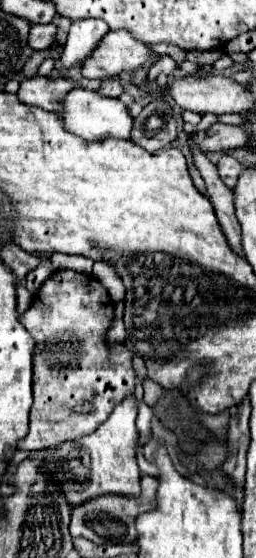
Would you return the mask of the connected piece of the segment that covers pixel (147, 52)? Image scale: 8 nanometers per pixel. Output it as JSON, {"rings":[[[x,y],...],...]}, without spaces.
{"rings":[[[108,31],[96,51],[82,63],[86,79],[110,79],[122,71],[134,73],[144,67],[156,53],[144,41],[126,31]]]}

